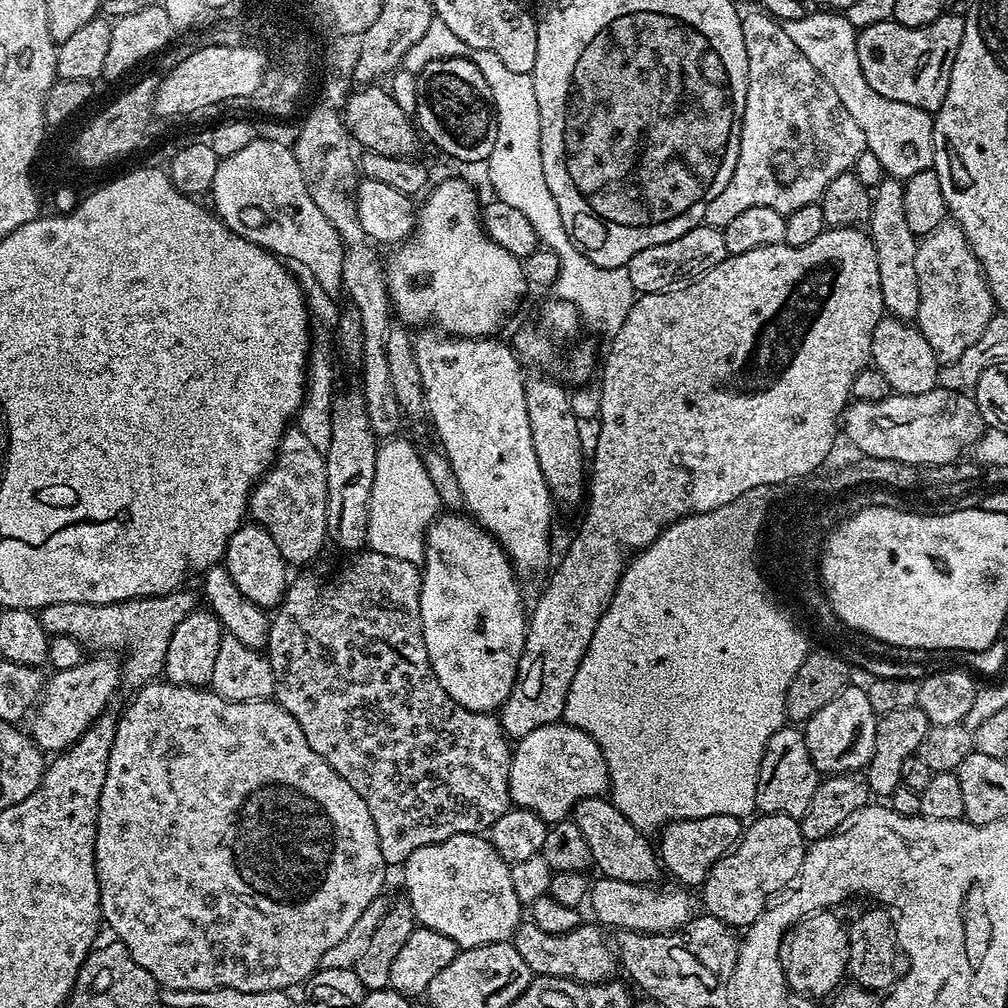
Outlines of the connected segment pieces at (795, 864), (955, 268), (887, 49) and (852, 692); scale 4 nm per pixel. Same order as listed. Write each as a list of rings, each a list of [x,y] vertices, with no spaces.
[[[760,814],[752,822],[749,828],[747,825],[743,829],[739,844],[721,860],[714,862],[702,885],[703,911],[726,922],[734,930],[749,928],[769,907],[768,899],[799,877],[804,861],[806,841],[797,817]]]
[[[945,222],[938,226],[929,236],[923,237],[916,245],[916,265],[918,266],[918,286],[920,301],[918,314],[914,324],[930,342],[930,350],[934,350],[936,359],[941,365],[951,366],[956,363],[978,338],[982,338],[982,330],[990,323],[994,315],[992,292],[988,288],[988,280],[984,277],[984,267],[974,250],[968,245],[967,238],[962,234],[960,225],[955,222]]]
[[[945,14],[930,26],[902,26],[894,19],[875,22],[874,25],[859,29],[856,33],[858,46],[858,66],[862,66],[862,74],[866,74],[866,82],[882,94],[882,98],[890,98],[894,102],[906,102],[906,106],[918,106],[924,112],[937,113],[946,98],[946,90],[950,86],[950,70],[954,66],[954,58],[958,54],[958,46],[962,46],[964,33],[964,16]]]
[[[850,686],[842,690],[838,698],[826,702],[826,706],[815,712],[802,728],[816,771],[821,774],[835,774],[867,769],[874,754],[877,719],[876,711],[870,706],[870,698],[863,687]]]

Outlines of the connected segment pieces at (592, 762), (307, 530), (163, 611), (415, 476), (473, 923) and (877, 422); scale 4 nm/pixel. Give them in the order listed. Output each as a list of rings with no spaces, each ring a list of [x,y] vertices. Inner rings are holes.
[[[557,722],[538,726],[534,730],[530,730],[530,734],[526,734],[521,740],[515,741],[512,749],[510,778],[508,779],[508,793],[511,794],[512,804],[515,807],[528,808],[549,822],[566,820],[569,819],[572,809],[578,802],[591,796],[607,793],[609,788],[608,767],[598,742],[594,742],[594,738],[590,738],[590,734],[578,730],[572,724]]]
[[[296,426],[289,427],[280,440],[280,451],[272,462],[271,468],[256,481],[248,498],[248,511],[251,519],[270,534],[274,546],[278,546],[278,554],[282,554],[285,565],[308,564],[328,540],[328,495],[326,494],[326,466],[324,453],[316,450]]]
[[[177,590],[164,596],[138,600],[122,600],[119,604],[62,602],[39,609],[38,615],[41,626],[48,634],[53,637],[69,636],[85,649],[93,648],[93,653],[107,653],[107,648],[125,648],[128,653],[122,663],[122,680],[132,690],[139,690],[145,684],[153,683],[163,673],[166,650],[178,622],[197,611],[195,594],[184,591]]]
[[[385,439],[376,449],[367,547],[378,554],[390,554],[390,558],[402,558],[402,562],[420,566],[424,562],[424,538],[442,507],[423,465],[421,451],[410,441],[400,439]]]
[[[460,832],[457,836],[434,842],[414,850],[402,865],[406,898],[412,907],[419,927],[438,930],[456,943],[457,949],[477,948],[487,944],[511,941],[516,927],[522,923],[522,903],[514,892],[511,870],[489,841],[475,832]]]
[[[938,386],[926,394],[913,396],[890,395],[878,402],[862,402],[856,400],[849,403],[842,417],[842,432],[848,435],[848,440],[857,448],[857,453],[873,456],[883,460],[897,460],[903,464],[917,466],[939,466],[959,461],[964,451],[971,449],[984,435],[986,425],[975,399],[967,391],[955,392],[953,388]]]

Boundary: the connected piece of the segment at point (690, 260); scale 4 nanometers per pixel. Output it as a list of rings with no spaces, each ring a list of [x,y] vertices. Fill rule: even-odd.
[[[701,222],[696,227],[686,230],[682,238],[674,238],[658,246],[646,246],[646,250],[638,250],[638,254],[630,258],[626,267],[630,274],[630,282],[635,286],[637,293],[666,292],[689,278],[708,272],[714,266],[718,266],[718,262],[722,262],[727,256],[729,255],[723,231]]]

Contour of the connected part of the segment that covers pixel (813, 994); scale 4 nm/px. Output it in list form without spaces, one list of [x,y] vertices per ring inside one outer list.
[[[830,910],[815,912],[797,921],[784,936],[779,950],[783,974],[795,995],[813,999],[829,997],[843,983],[848,966],[848,931]]]

